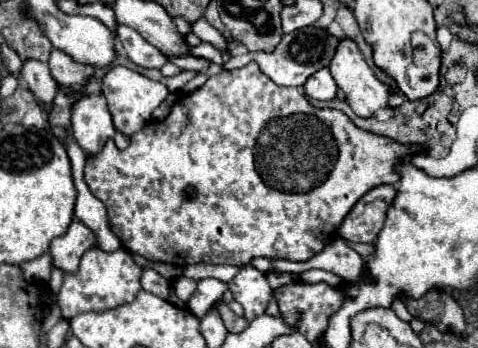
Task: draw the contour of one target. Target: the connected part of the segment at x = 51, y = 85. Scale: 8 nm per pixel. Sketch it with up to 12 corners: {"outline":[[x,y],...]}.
{"outline":[[24,61],[22,83],[50,113],[60,85],[48,63]]}

